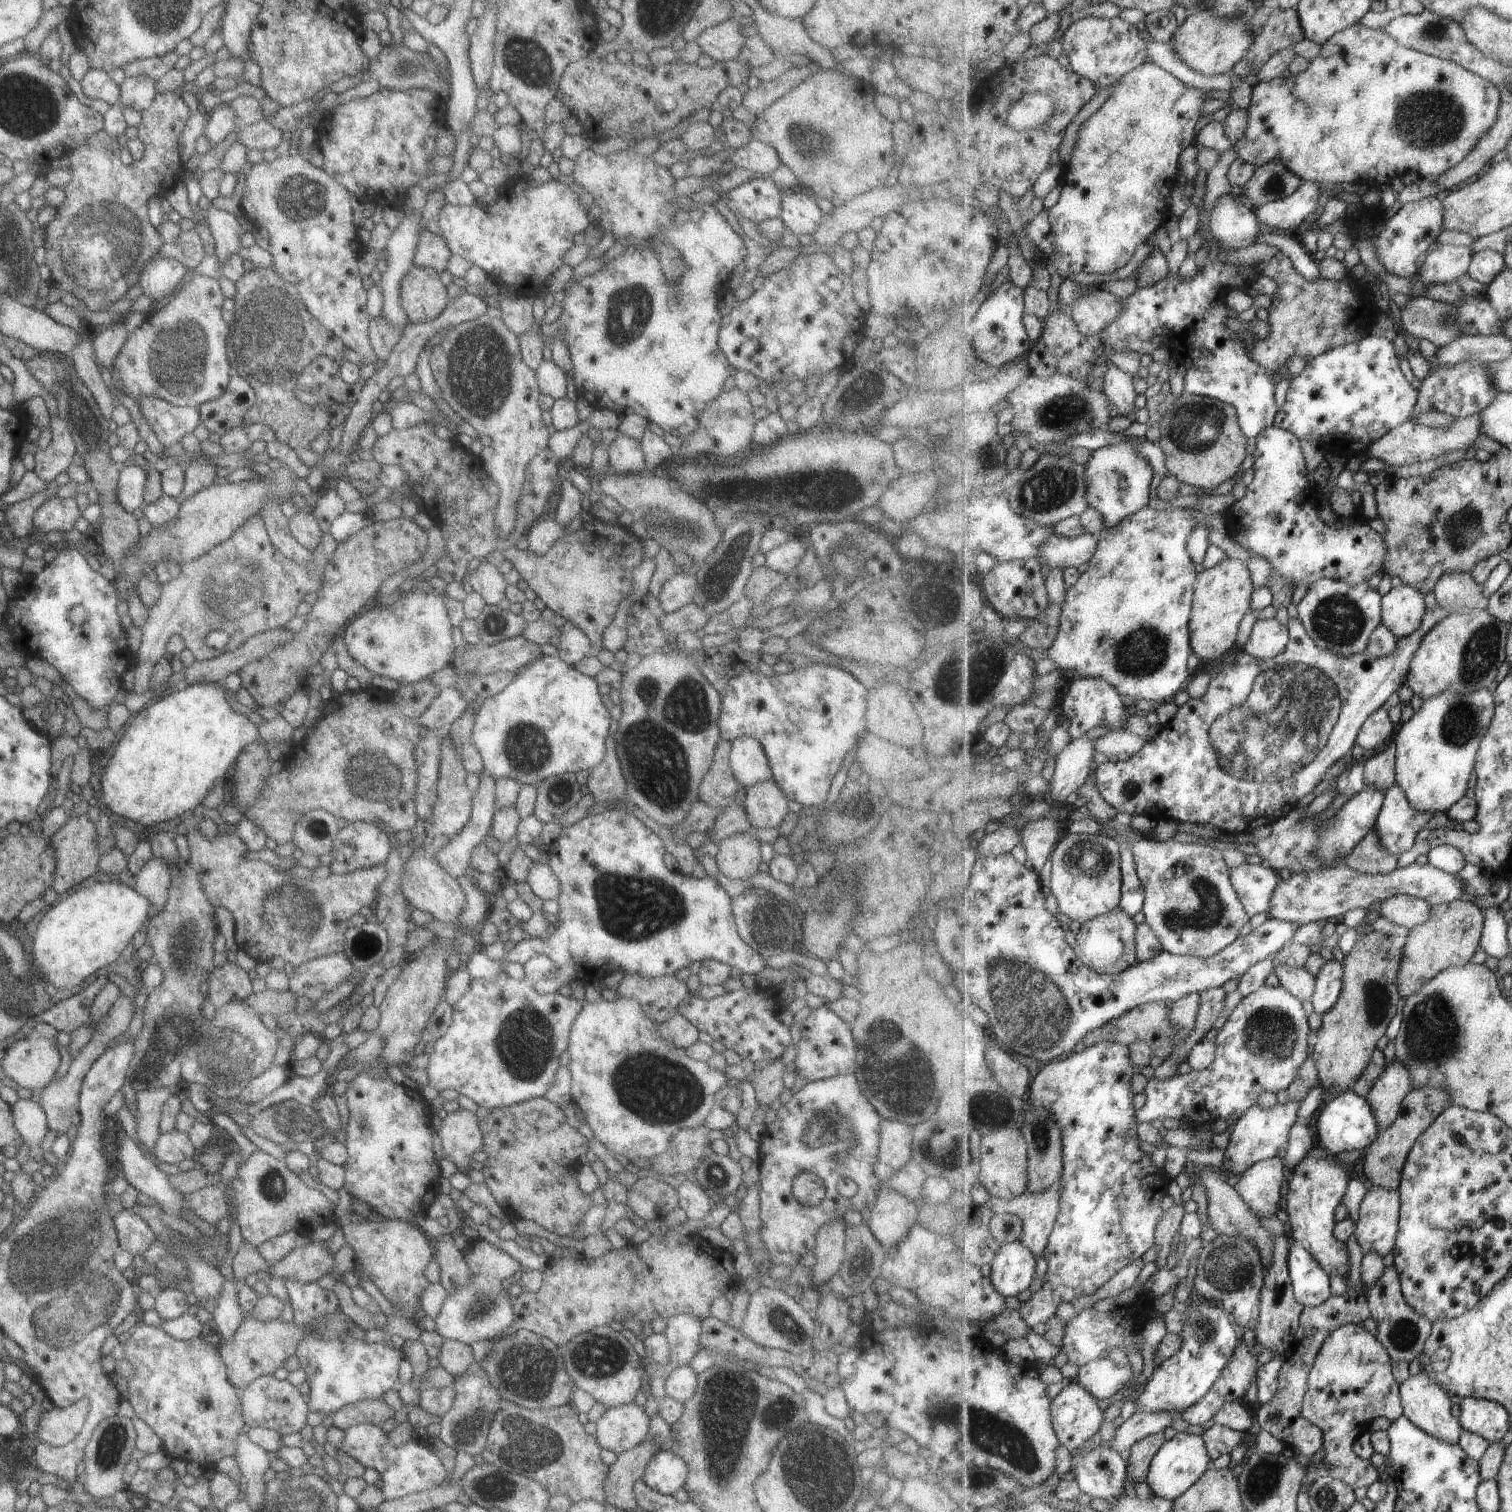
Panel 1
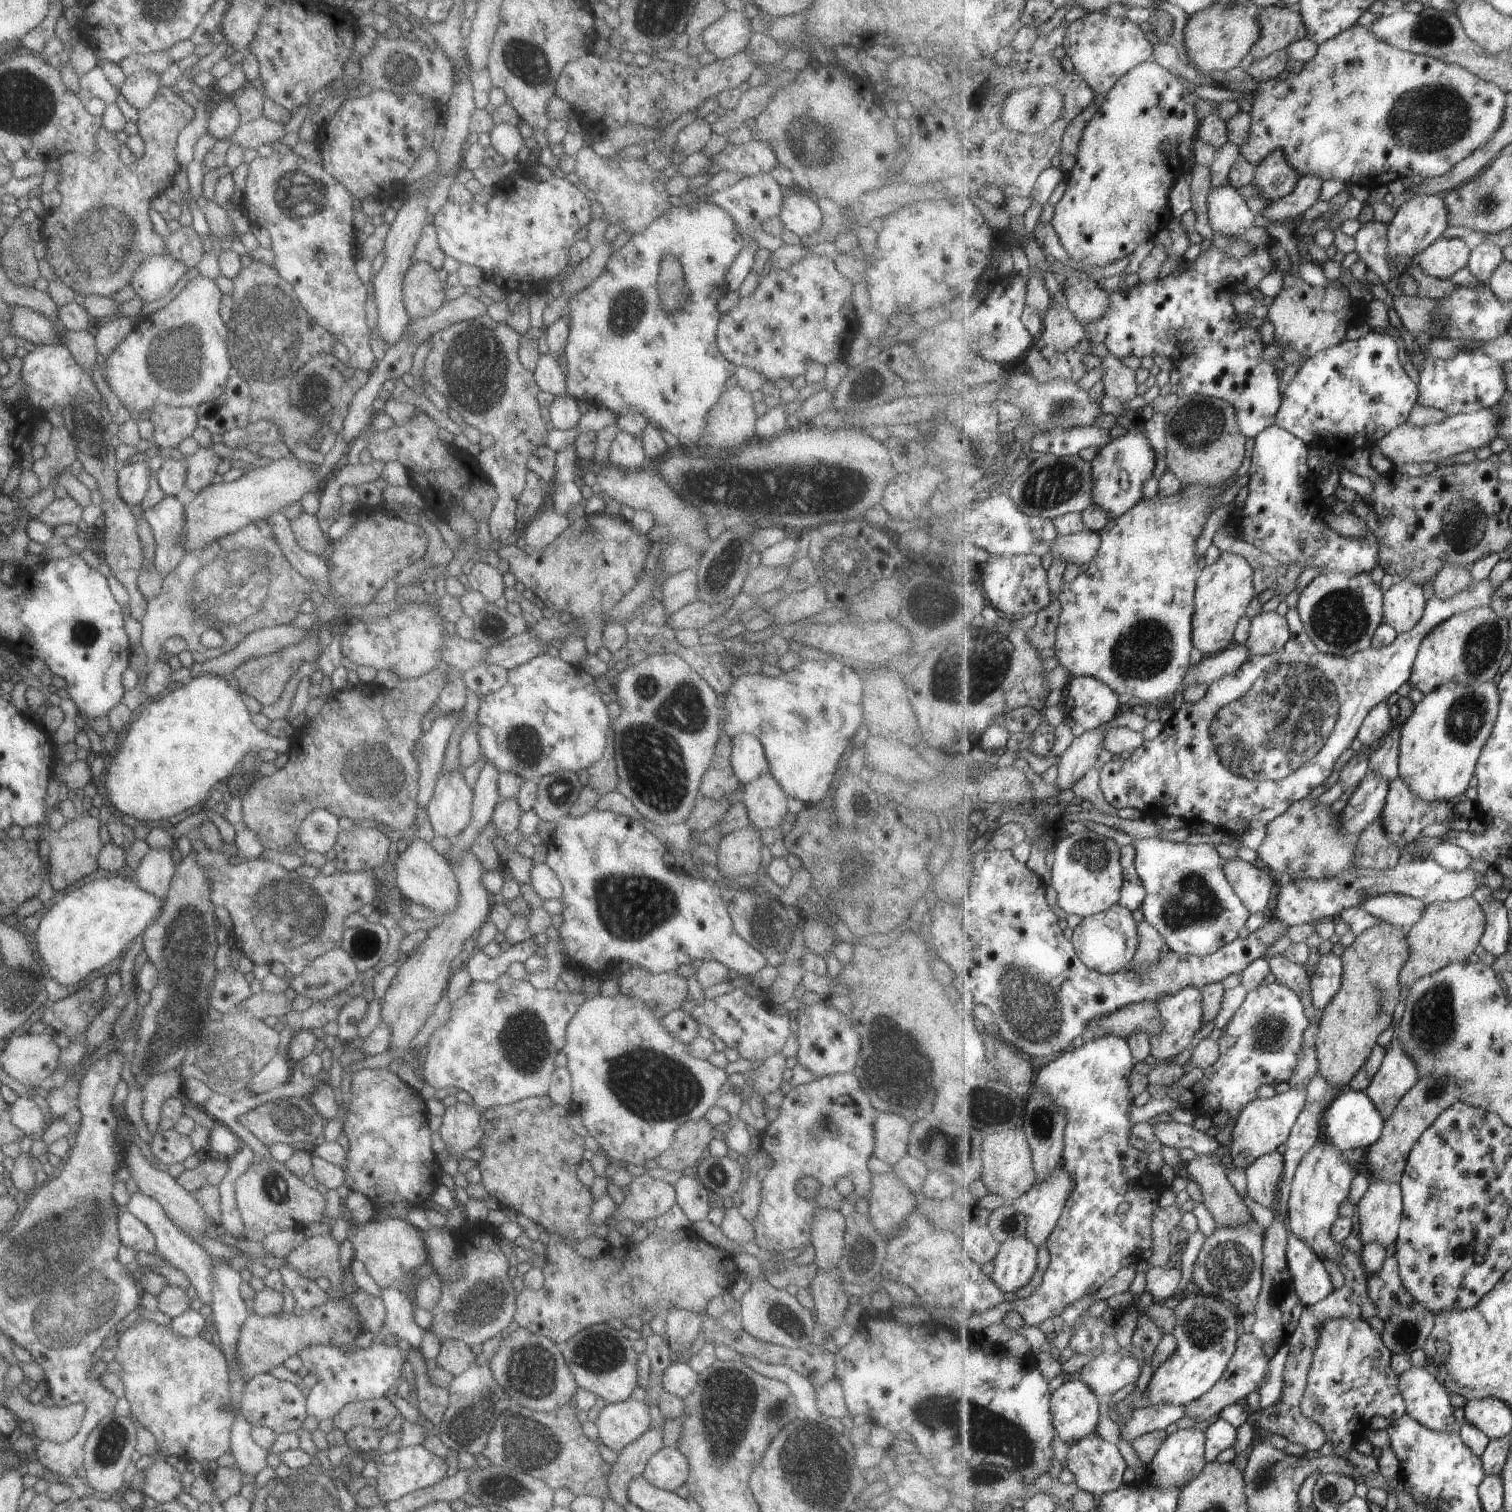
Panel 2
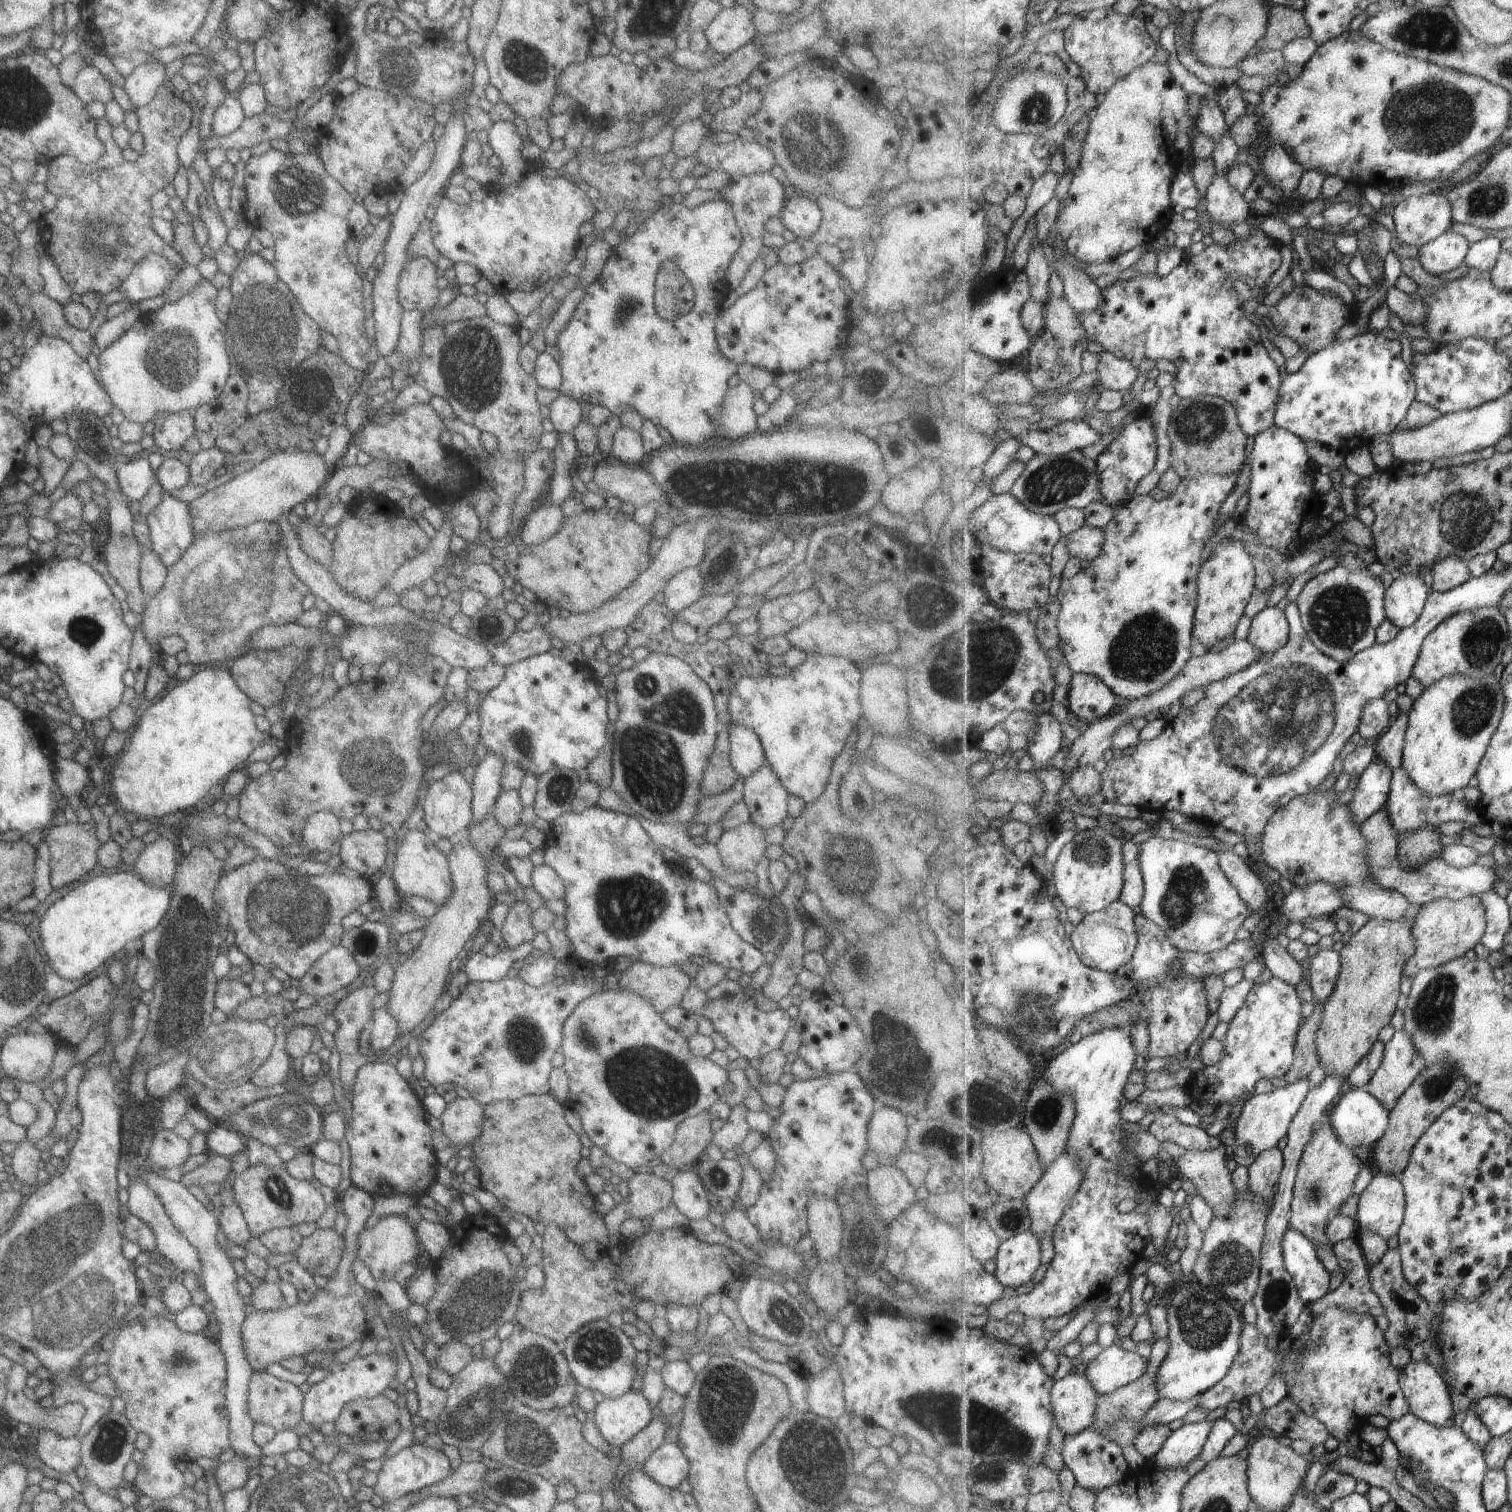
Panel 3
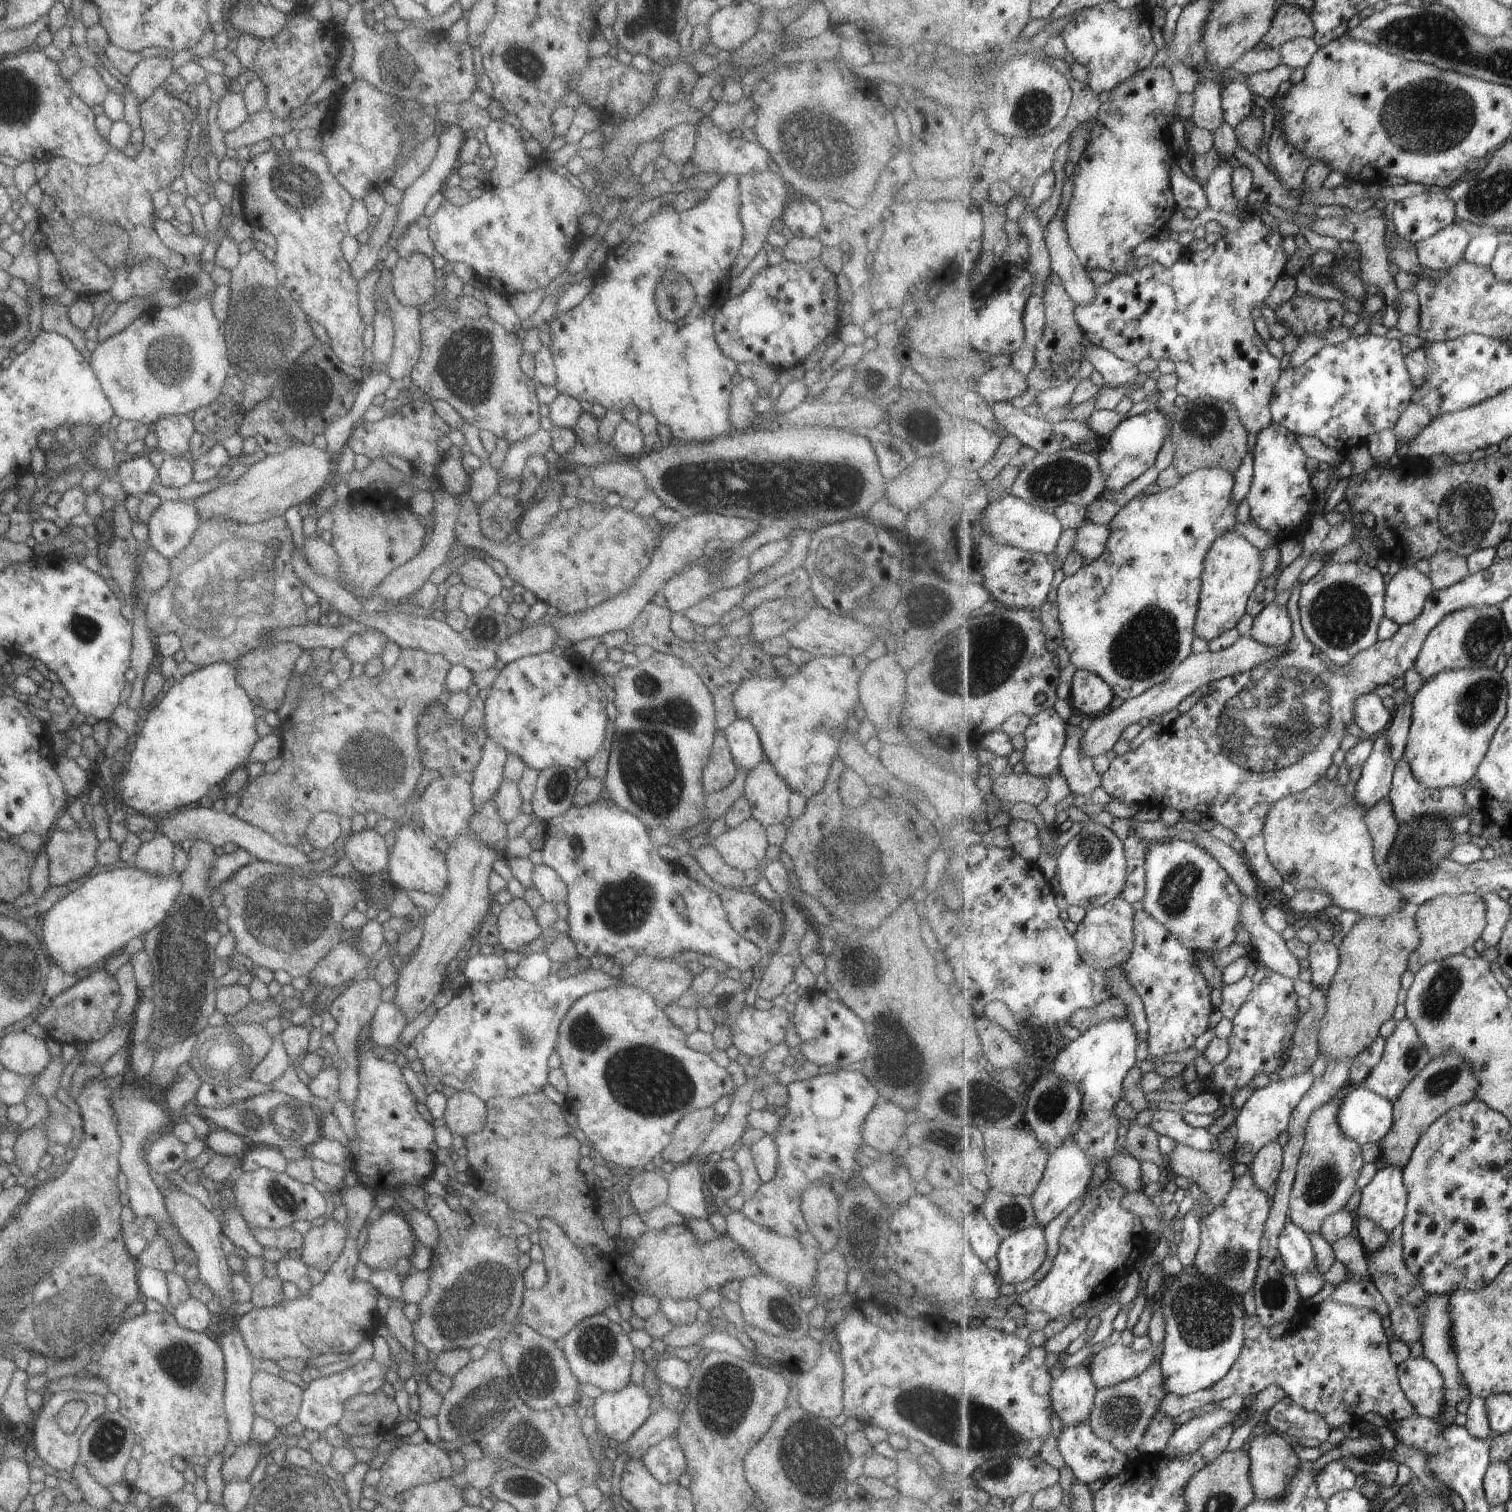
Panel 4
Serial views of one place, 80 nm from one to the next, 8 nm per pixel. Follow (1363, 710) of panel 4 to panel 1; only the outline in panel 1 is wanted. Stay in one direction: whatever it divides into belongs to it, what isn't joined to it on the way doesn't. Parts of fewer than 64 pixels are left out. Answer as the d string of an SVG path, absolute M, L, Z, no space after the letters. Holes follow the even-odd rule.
M1383 708L1373 712L1373 715L1369 716L1369 719L1365 722L1356 744L1367 751L1376 751L1377 748L1387 745L1395 737L1398 727L1389 720L1387 713Z

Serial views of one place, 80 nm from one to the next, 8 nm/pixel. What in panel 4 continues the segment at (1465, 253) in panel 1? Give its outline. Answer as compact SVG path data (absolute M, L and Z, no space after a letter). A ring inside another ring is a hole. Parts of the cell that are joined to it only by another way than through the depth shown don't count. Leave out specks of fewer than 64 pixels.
M1451 224L1438 234L1421 240L1416 245L1420 265L1431 270L1447 271L1453 264L1464 260L1465 252L1472 240L1459 224Z

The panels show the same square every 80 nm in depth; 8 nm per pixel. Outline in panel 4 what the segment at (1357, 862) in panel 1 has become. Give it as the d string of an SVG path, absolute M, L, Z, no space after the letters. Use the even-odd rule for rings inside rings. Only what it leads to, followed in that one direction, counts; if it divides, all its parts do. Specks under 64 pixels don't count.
M1389 798L1377 802L1371 810L1366 810L1365 821L1374 841L1375 856L1379 865L1387 863L1391 848L1399 832L1399 820L1395 816Z

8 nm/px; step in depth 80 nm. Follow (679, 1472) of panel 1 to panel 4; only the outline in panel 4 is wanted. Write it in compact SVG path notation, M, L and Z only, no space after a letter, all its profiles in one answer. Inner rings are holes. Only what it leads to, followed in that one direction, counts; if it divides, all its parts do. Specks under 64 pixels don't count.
M671 1436L661 1438L657 1444L645 1448L640 1460L651 1477L662 1484L678 1482L679 1476L685 1473L684 1455L676 1438Z

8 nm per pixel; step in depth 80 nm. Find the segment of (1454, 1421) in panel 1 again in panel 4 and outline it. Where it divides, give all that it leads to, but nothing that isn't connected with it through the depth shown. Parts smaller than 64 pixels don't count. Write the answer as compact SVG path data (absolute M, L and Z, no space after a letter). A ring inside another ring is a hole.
M1424 1355L1417 1358L1409 1356L1405 1362L1401 1362L1398 1369L1400 1386L1404 1389L1409 1400L1412 1401L1413 1406L1415 1406L1416 1414L1438 1421L1445 1412L1445 1382L1440 1369Z

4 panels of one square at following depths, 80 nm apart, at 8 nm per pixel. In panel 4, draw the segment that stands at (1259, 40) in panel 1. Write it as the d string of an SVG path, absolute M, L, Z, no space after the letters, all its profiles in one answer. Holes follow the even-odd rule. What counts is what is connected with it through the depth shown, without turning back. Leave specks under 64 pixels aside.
M1280 4L1273 20L1273 27L1264 37L1268 48L1280 49L1285 42L1295 38L1311 39L1315 36L1315 24L1311 12L1293 4Z

